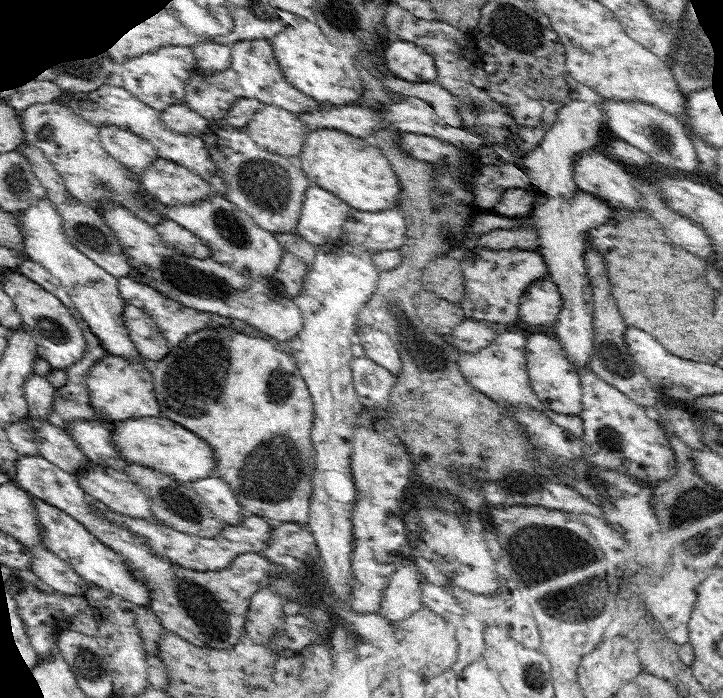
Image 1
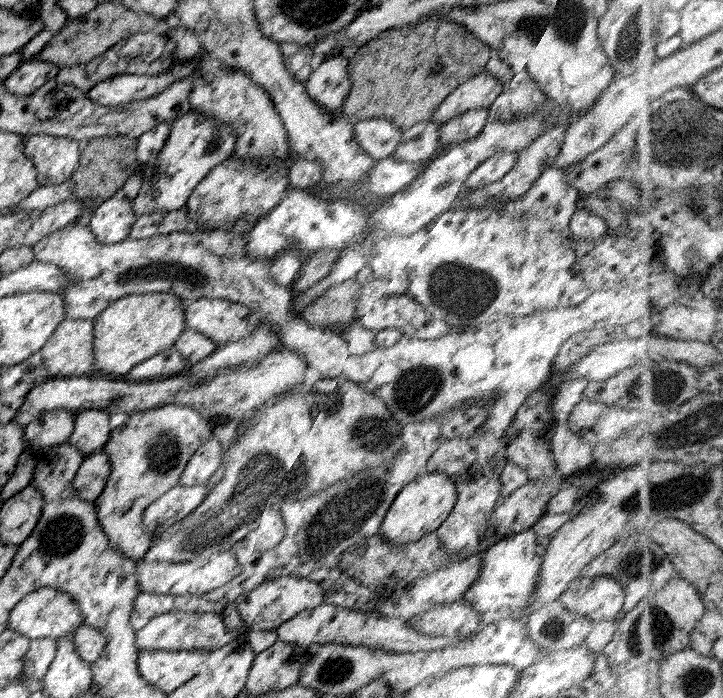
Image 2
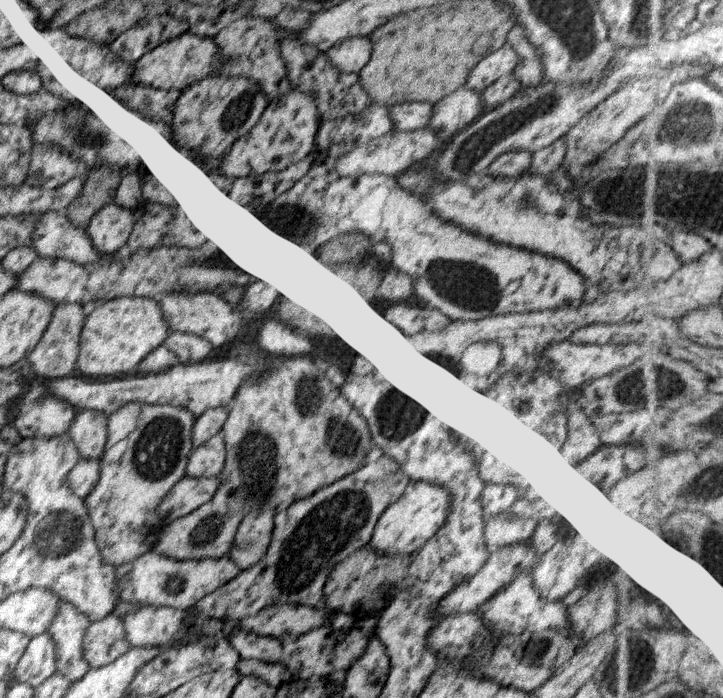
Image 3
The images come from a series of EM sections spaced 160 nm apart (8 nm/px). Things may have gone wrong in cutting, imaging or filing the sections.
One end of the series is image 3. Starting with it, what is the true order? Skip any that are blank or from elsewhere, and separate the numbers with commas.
3, 2, 1

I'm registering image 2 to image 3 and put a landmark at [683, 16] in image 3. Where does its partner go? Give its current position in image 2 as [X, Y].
[675, 22]

